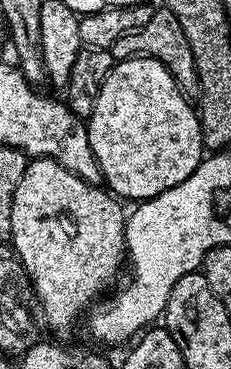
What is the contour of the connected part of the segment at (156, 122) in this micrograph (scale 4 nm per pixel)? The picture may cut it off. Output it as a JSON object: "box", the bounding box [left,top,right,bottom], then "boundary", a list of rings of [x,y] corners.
{"box":[86,56,206,202],"boundary":[[[135,56],[133,60],[113,63],[102,86],[102,94],[98,94],[98,102],[94,102],[94,110],[86,123],[90,150],[94,150],[94,158],[98,158],[103,183],[117,197],[131,202],[149,200],[178,186],[178,182],[186,182],[186,178],[194,174],[206,149],[197,109],[188,104],[191,104],[189,97],[181,92],[162,62],[149,56]]]}

